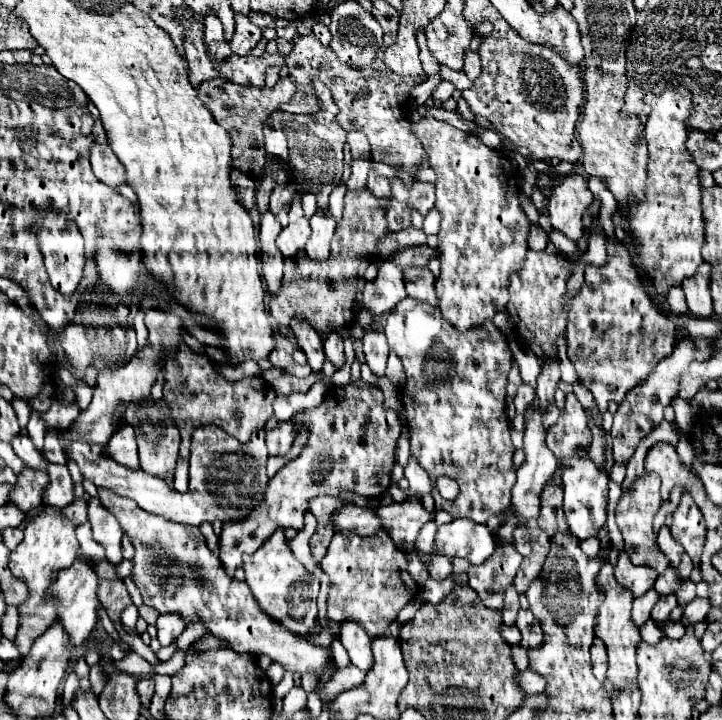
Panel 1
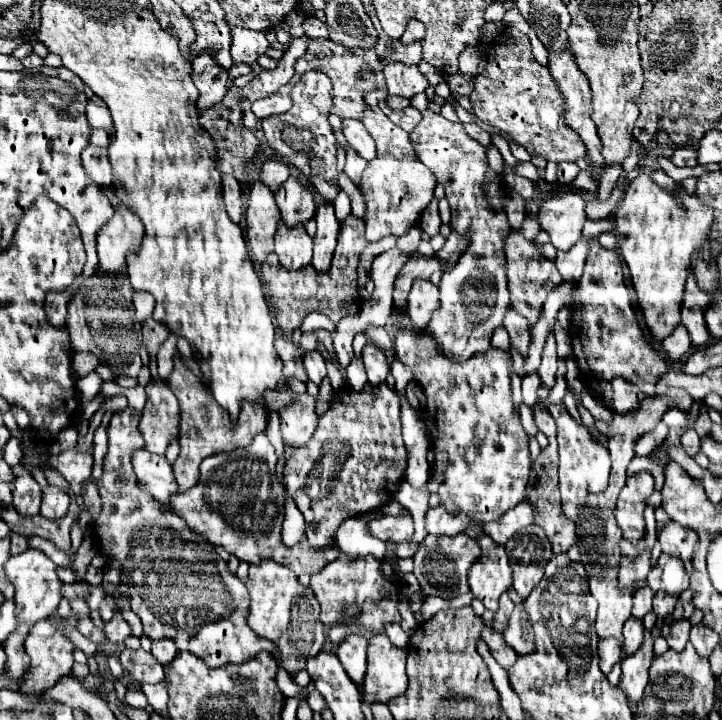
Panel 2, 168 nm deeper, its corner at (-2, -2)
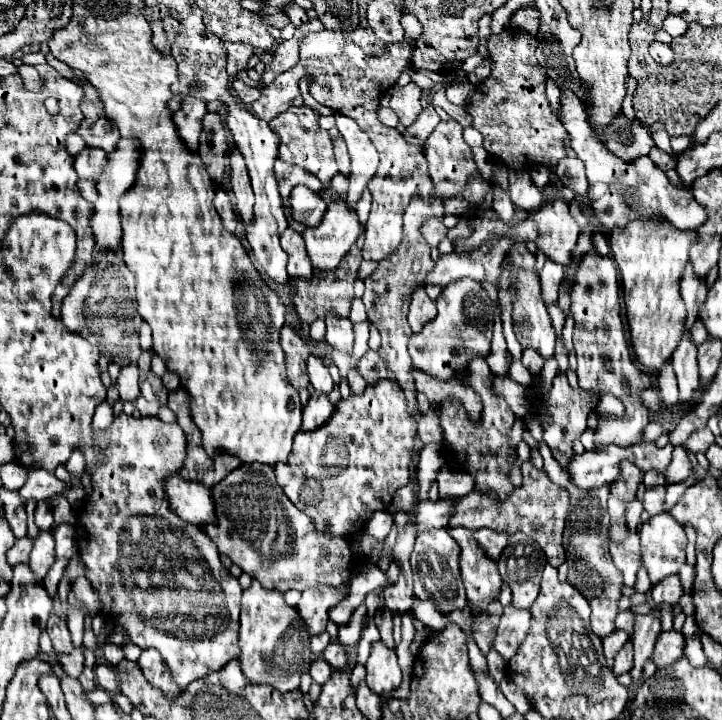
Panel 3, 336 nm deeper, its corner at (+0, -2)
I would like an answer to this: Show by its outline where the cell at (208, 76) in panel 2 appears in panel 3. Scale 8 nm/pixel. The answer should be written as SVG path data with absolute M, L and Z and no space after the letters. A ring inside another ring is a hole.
M184 96L182 108L172 114L176 130L178 130L180 138L184 140L184 146L188 146L188 150L198 152L198 136L202 132L202 118L206 112L208 110L202 100Z

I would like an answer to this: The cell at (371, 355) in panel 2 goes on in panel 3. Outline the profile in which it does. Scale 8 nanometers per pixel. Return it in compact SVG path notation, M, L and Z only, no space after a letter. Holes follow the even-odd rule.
M374 350L366 352L366 354L358 360L356 370L360 372L360 376L362 376L368 384L388 378L388 368L386 368L386 362L384 362L384 360L380 358L380 354L378 354L378 352L374 352Z

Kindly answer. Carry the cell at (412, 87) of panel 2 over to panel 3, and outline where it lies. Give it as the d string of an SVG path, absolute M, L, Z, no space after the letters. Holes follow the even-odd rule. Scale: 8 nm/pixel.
M394 84L390 94L392 94L392 100L390 100L390 108L398 114L398 120L400 124L404 126L410 126L418 114L422 112L422 106L420 106L420 88L416 84L406 84L406 86L398 86Z

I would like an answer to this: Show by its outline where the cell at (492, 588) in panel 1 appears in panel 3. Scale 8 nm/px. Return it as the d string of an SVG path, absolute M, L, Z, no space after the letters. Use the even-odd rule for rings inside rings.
M448 528L448 534L460 546L460 574L468 602L472 602L478 608L486 608L492 600L498 598L502 586L496 562L492 562L482 554L472 536L472 530Z

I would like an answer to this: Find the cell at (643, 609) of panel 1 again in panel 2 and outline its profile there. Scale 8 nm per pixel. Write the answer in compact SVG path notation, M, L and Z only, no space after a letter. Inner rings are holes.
M630 618L626 620L624 626L624 654L630 656L638 650L638 646L642 646L642 634L644 634L644 624L638 618Z

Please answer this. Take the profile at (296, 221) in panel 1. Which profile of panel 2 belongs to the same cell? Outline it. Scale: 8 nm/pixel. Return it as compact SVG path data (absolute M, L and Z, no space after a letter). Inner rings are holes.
M304 226L298 230L278 236L276 238L276 254L280 264L286 270L298 270L306 264L310 264L312 258L312 236L306 232Z

